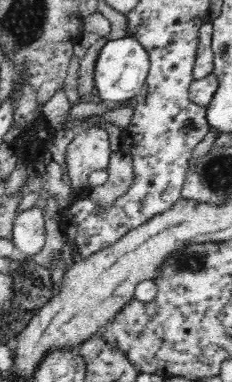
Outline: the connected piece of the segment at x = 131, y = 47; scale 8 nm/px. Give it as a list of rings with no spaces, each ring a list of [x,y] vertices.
[[[125,36],[105,43],[95,63],[95,77],[93,77],[101,99],[113,105],[138,97],[149,73],[149,61],[147,51],[133,37]]]

